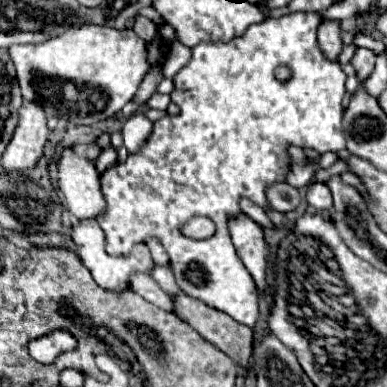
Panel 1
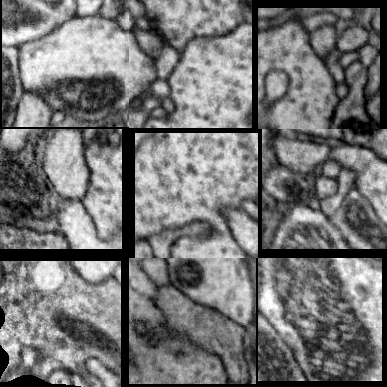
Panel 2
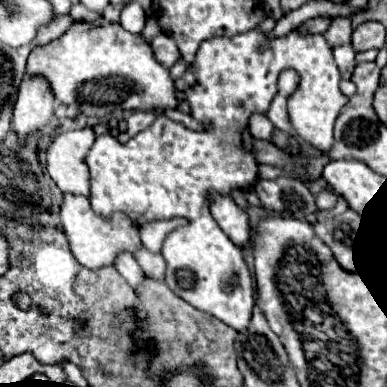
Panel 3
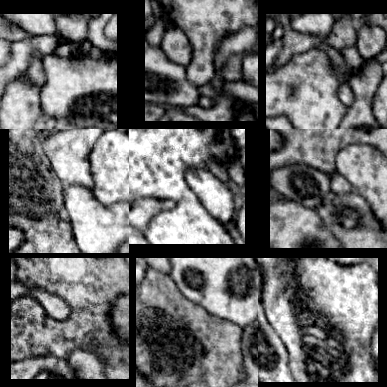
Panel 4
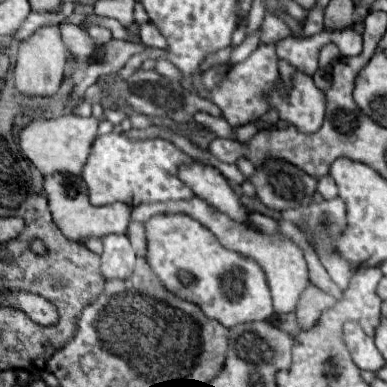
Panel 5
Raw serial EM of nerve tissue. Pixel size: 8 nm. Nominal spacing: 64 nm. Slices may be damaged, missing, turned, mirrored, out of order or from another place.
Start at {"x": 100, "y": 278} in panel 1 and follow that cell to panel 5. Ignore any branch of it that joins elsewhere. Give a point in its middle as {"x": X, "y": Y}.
{"x": 79, "y": 221}

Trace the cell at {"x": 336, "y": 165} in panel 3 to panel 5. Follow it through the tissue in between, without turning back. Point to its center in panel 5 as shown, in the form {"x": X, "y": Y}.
{"x": 379, "y": 216}

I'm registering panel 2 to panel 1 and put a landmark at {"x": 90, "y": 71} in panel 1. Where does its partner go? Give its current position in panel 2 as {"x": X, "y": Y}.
{"x": 91, "y": 68}

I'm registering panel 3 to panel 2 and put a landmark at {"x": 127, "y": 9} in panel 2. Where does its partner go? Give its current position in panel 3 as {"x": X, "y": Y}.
{"x": 133, "y": 10}

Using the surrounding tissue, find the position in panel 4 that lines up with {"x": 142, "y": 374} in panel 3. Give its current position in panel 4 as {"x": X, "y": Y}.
{"x": 155, "y": 376}

